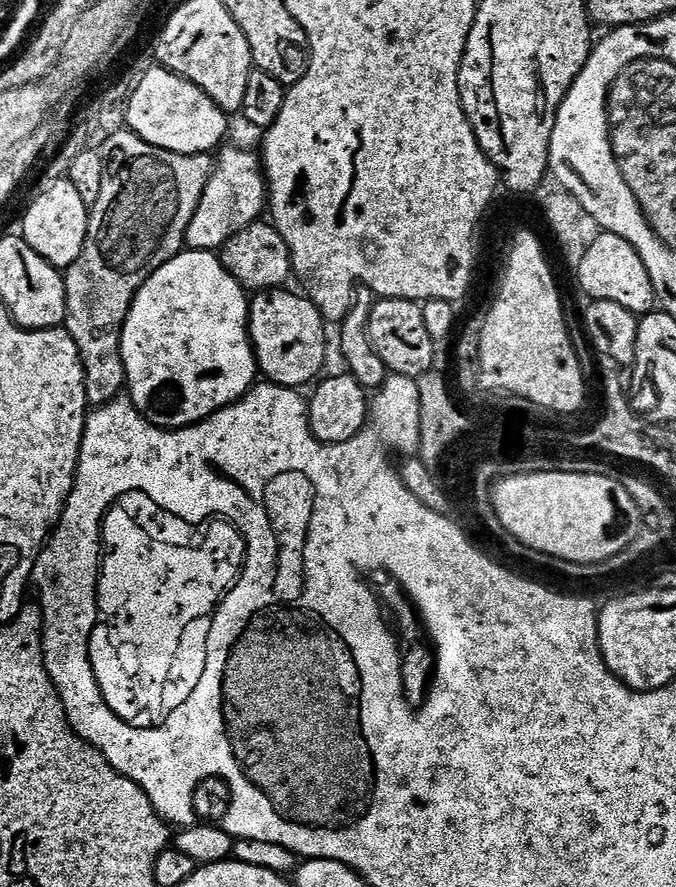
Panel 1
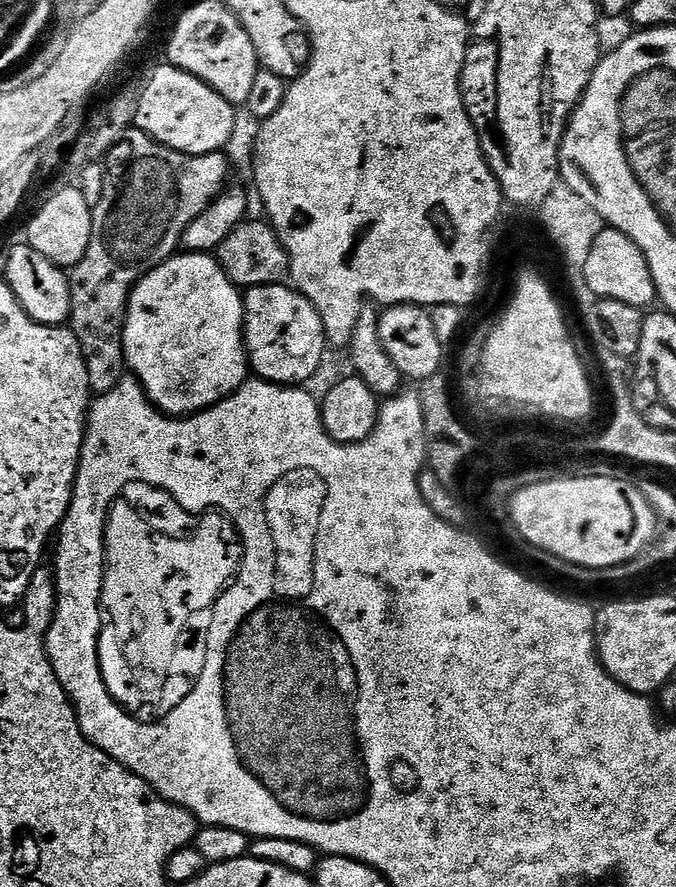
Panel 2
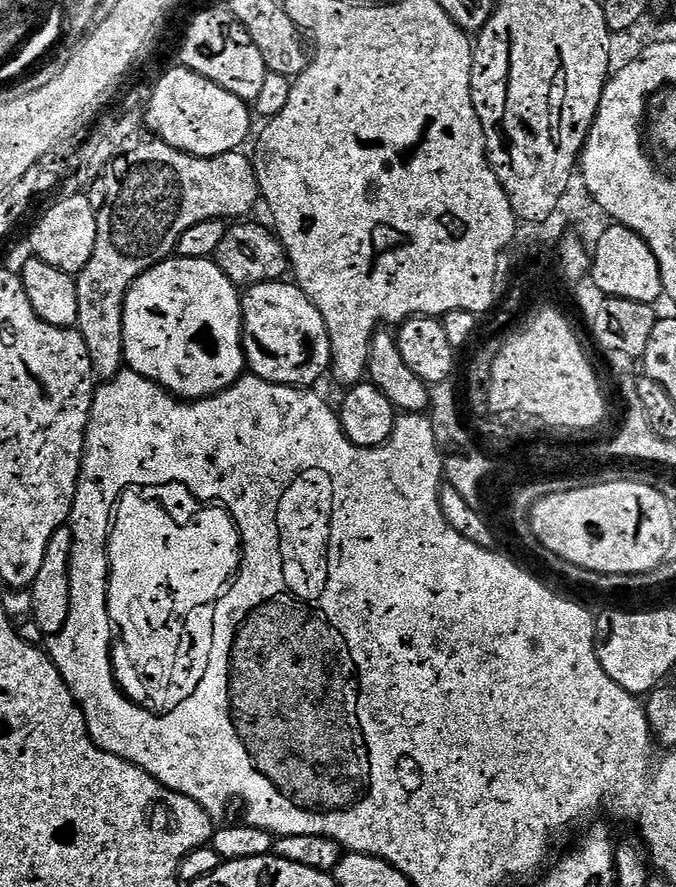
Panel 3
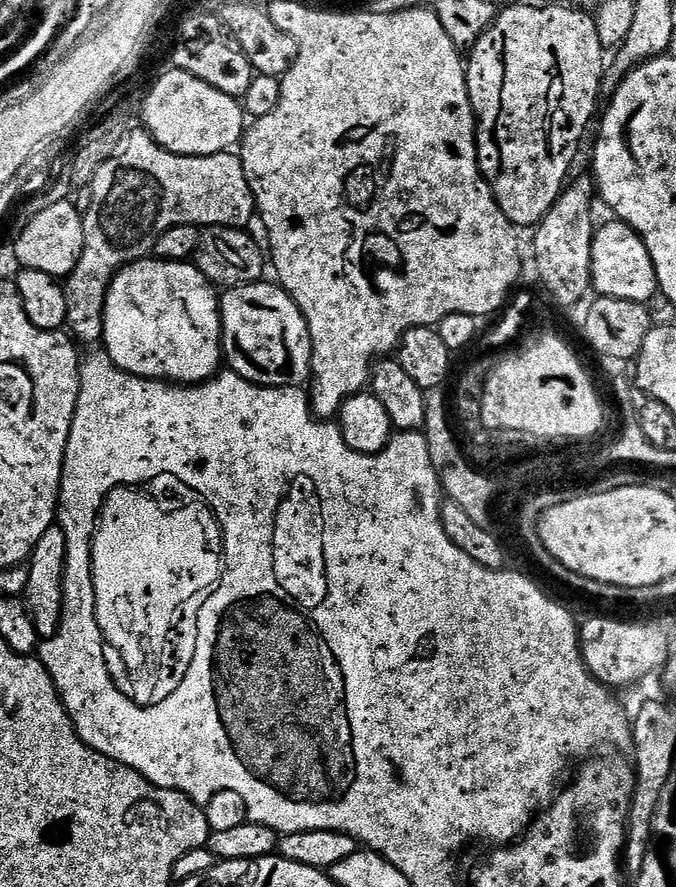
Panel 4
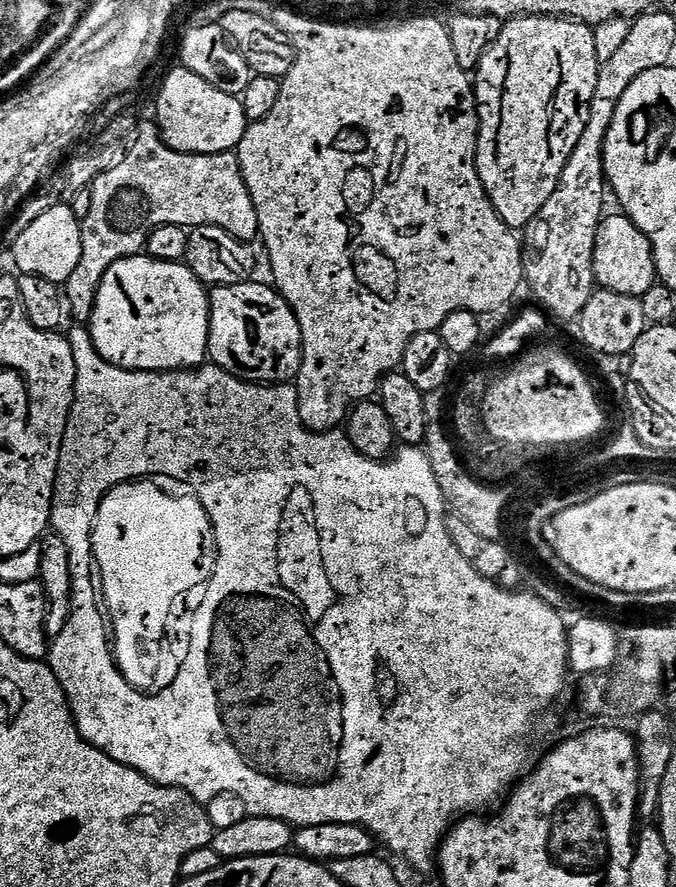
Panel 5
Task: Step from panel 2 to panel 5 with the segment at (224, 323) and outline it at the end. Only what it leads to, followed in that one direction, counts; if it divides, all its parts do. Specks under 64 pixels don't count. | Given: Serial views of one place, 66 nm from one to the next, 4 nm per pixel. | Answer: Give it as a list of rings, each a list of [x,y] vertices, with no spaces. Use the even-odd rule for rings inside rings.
[[[141,254],[139,256],[128,256],[124,260],[114,262],[114,266],[108,268],[108,273],[102,278],[100,290],[96,295],[96,305],[90,317],[90,331],[92,333],[92,344],[100,351],[100,356],[112,364],[117,364],[120,368],[129,368],[135,372],[179,372],[201,367],[209,359],[208,335],[210,335],[211,322],[212,301],[209,289],[188,269],[187,263],[171,264],[161,260],[153,260],[151,256]]]

